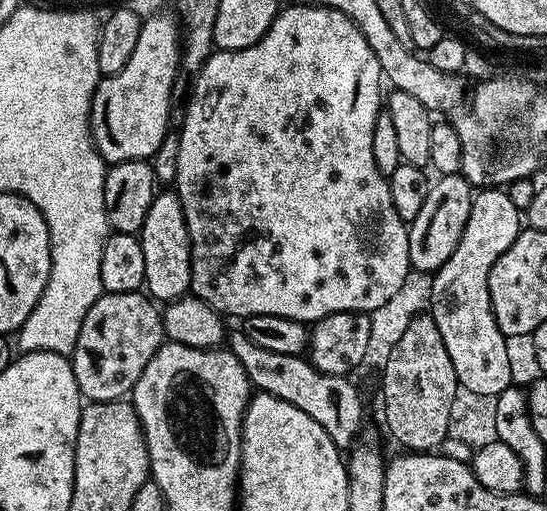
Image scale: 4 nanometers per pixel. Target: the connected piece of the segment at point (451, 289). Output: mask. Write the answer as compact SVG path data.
M501 188L478 189L473 196L467 228L463 228L463 237L455 252L451 252L451 260L432 275L428 309L439 328L439 336L443 336L443 344L447 344L447 356L451 356L458 387L484 396L497 397L515 382L513 362L509 359L510 343L495 320L491 304L489 273L495 260L511 248L522 229L522 211L511 204L508 192Z

